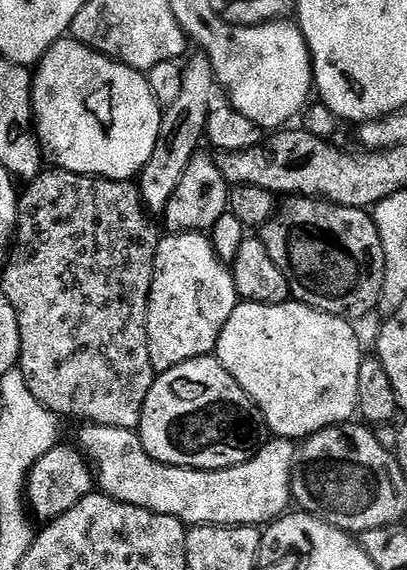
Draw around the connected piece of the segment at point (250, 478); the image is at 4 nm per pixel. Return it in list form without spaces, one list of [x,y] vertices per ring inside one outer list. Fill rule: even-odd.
[[[88,424],[81,428],[84,429],[80,432],[78,448],[94,469],[99,491],[113,500],[121,500],[123,504],[173,516],[186,526],[264,526],[289,511],[292,463],[297,449],[291,440],[269,439],[245,464],[217,472],[203,472],[152,460],[133,429],[101,424]]]

